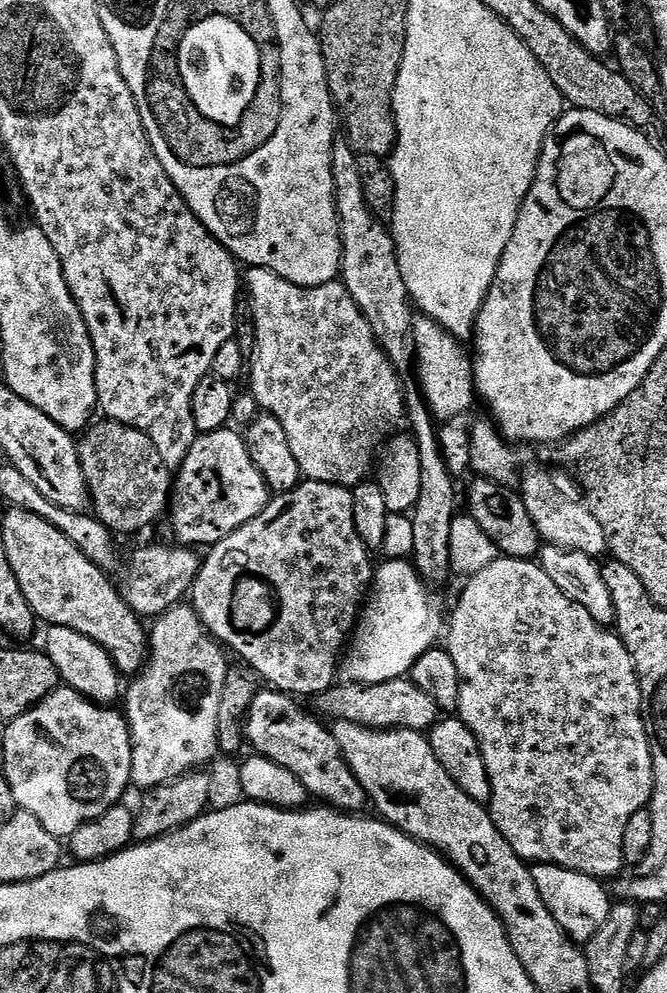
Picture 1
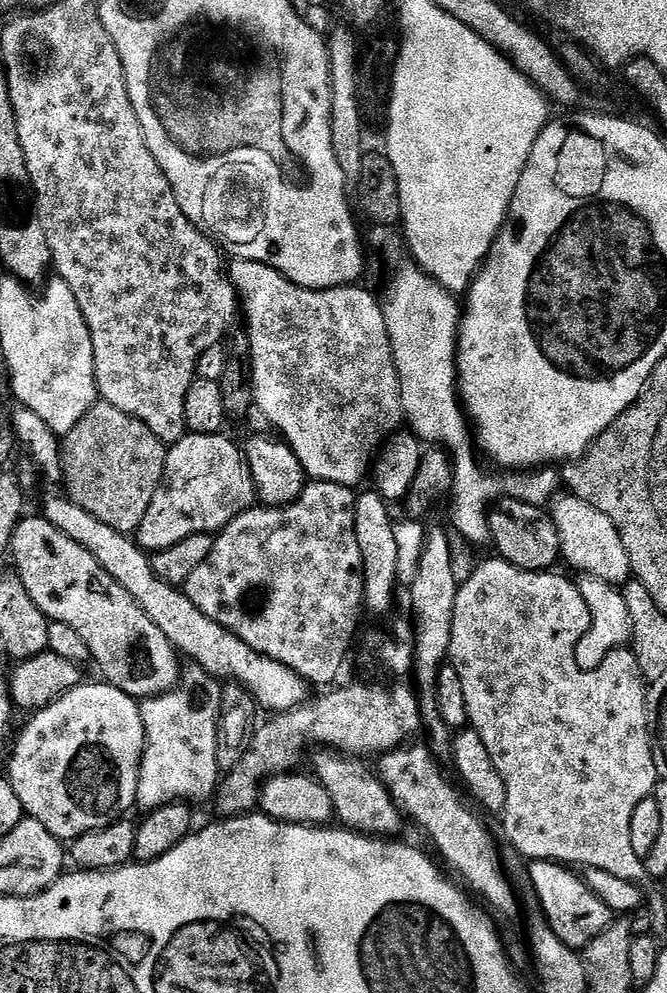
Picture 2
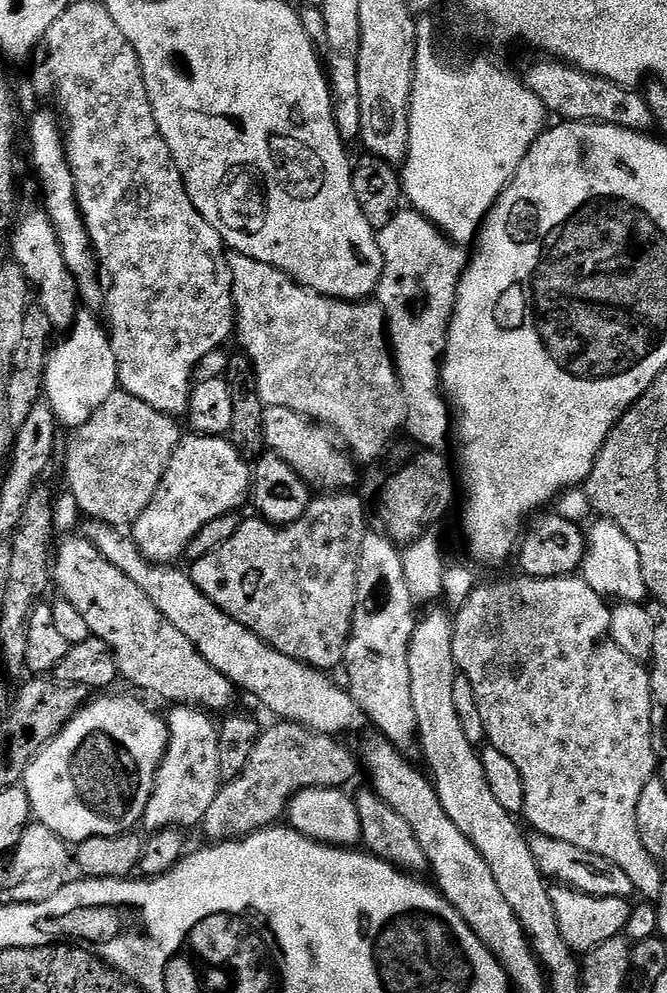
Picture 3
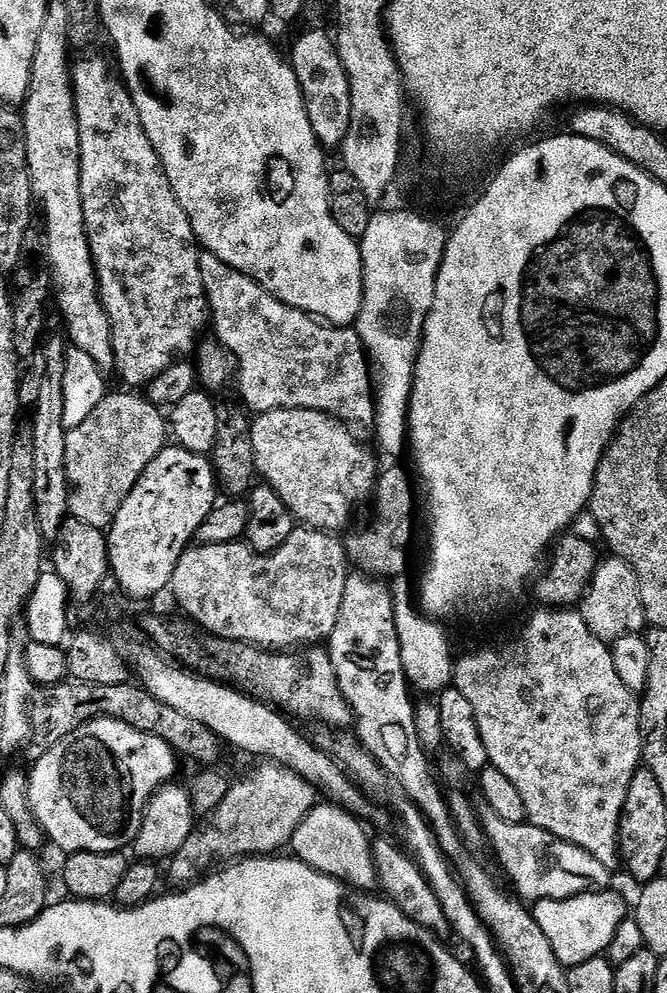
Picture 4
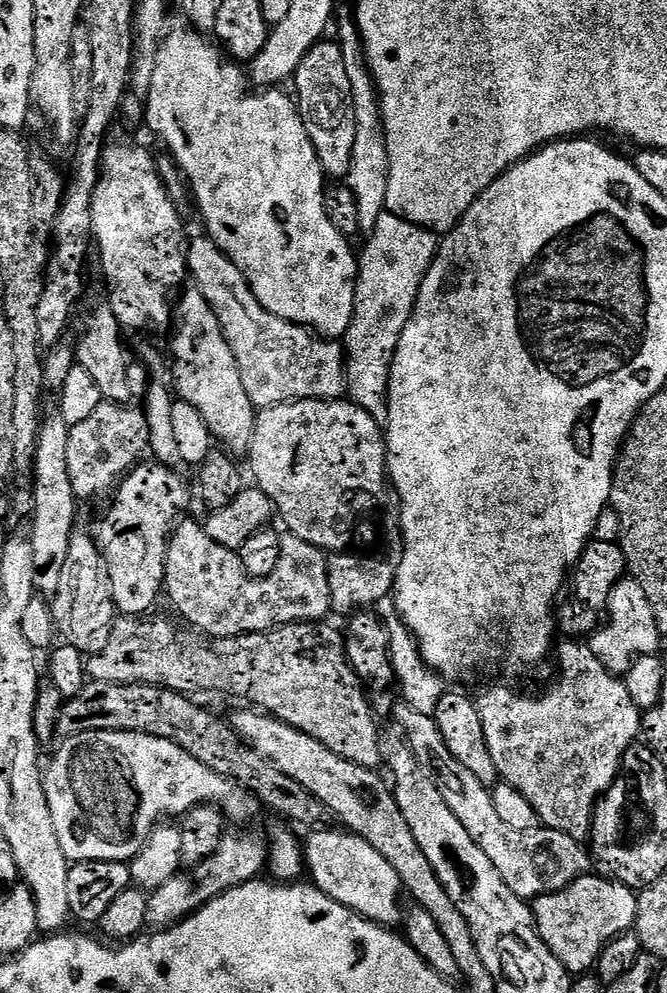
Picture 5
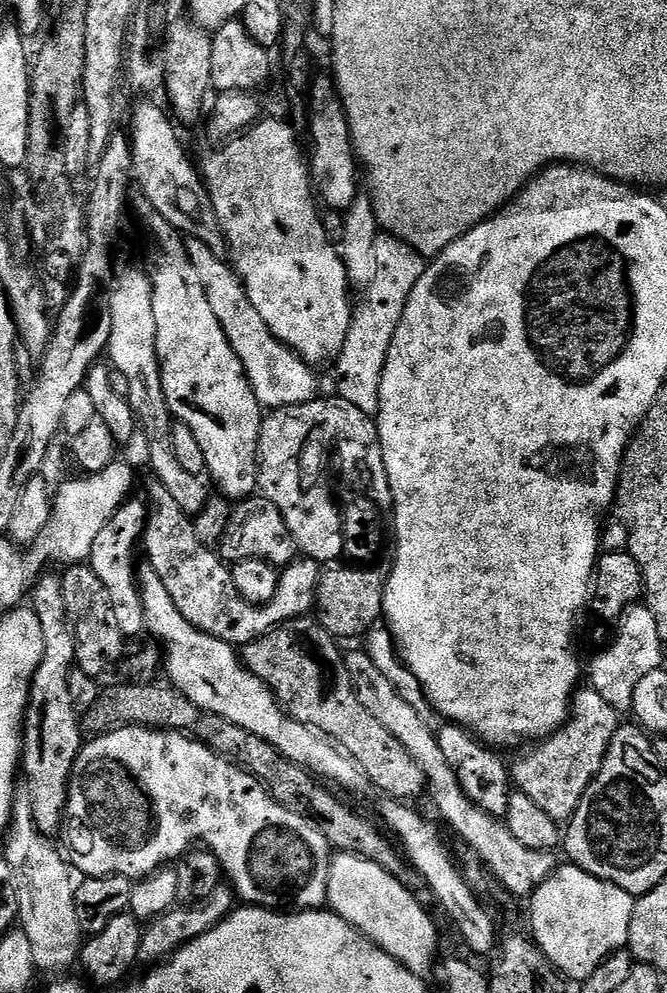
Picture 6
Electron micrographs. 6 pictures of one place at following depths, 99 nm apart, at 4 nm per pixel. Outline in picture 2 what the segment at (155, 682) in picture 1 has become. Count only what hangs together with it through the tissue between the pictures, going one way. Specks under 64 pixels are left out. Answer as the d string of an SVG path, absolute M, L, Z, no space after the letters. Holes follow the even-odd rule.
M195 666L183 669L179 684L160 696L140 704L145 723L145 750L141 754L136 803L145 813L167 804L211 801L218 791L222 773L218 766L218 730L220 702L224 688L206 670Z

